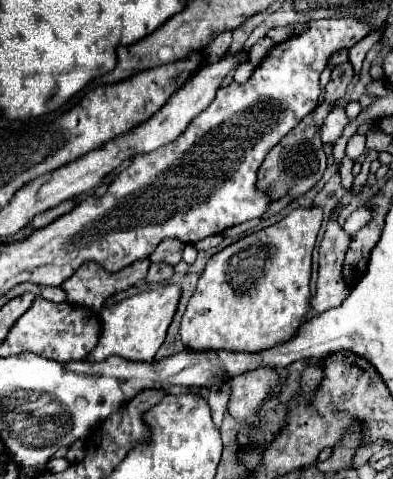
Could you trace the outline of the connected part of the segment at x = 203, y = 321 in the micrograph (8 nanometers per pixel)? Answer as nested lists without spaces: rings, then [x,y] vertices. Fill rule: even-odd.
[[[294,209],[272,227],[212,255],[180,321],[180,339],[194,351],[260,353],[290,341],[312,317],[312,251],[322,223],[322,209]]]

